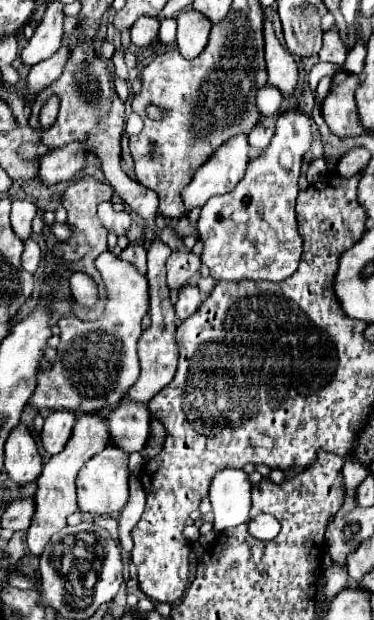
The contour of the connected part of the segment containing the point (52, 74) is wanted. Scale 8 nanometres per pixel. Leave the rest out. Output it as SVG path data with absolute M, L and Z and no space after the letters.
M67 42L61 44L61 48L47 60L41 60L39 64L35 64L31 70L29 70L29 76L27 76L27 84L29 84L29 92L31 96L35 98L35 94L39 94L45 86L49 86L51 82L55 82L65 66L65 62L69 60L69 54L71 54L71 46Z

